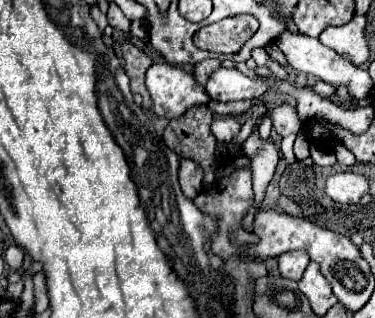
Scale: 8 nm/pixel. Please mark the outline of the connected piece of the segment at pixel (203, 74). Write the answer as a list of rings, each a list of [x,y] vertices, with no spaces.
[[[215,58],[203,60],[203,62],[199,62],[199,64],[195,66],[195,78],[197,78],[201,84],[205,84],[205,82],[209,80],[209,76],[215,72],[215,68],[221,68],[221,62],[219,62],[219,60],[215,60]]]

